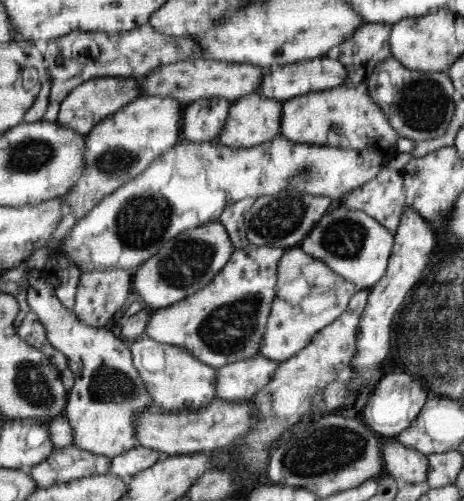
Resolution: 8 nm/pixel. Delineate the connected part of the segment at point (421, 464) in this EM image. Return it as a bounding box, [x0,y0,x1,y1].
[381,437,428,484]

